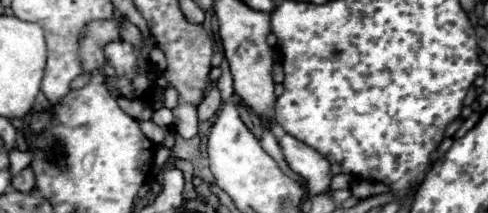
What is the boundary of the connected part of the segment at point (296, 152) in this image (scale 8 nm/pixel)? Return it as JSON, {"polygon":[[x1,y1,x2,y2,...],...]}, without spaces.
{"polygon":[[282,135,278,139,278,143,280,143,292,171,300,173,306,179,308,189,312,191,312,197,330,187,330,181,332,181,330,161,322,153,318,153,316,149,308,147,306,143,294,139,292,135]]}

